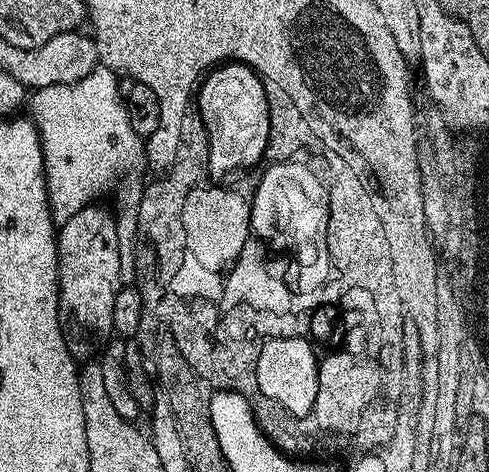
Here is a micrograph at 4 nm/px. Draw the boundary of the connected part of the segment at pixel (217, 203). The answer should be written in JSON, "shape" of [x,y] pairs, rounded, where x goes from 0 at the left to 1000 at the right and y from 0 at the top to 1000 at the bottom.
{"shape":[[[436,392],[431,398],[403,394],[387,403],[384,428],[366,443],[366,479],[378,483],[382,500],[395,500],[395,536],[407,538],[421,564],[446,570],[452,559],[474,557],[481,534],[507,519],[507,500],[513,500],[513,436],[505,415]]]}

